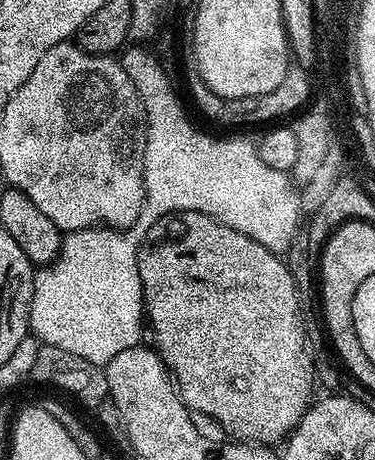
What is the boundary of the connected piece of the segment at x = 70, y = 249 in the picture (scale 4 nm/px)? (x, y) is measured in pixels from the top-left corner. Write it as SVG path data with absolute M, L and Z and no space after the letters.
M128 46L122 52L121 62L129 81L139 90L143 108L147 114L147 140L143 158L143 180L145 197L143 211L131 227L112 229L110 227L86 227L84 231L68 231L63 235L59 256L35 272L35 288L31 298L30 334L40 344L65 349L73 357L83 357L93 365L106 368L117 353L124 349L140 346L139 334L145 331L145 308L143 286L139 276L139 245L150 229L163 215L174 211L200 211L224 223L237 233L245 233L257 245L265 245L278 255L289 250L295 239L295 230L301 227L300 192L291 188L293 179L288 172L269 169L261 161L258 146L247 139L214 139L191 124L181 100L175 96L173 79L165 75L154 50Z

